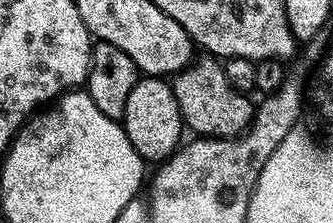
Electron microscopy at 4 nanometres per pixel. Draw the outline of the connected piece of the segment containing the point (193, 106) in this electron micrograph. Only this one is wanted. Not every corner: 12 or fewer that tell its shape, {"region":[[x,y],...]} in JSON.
{"region":[[201,56],[172,75],[182,123],[236,138],[255,106],[225,67]]}

